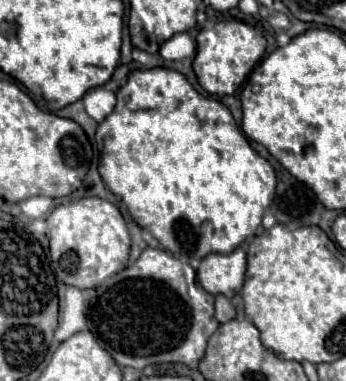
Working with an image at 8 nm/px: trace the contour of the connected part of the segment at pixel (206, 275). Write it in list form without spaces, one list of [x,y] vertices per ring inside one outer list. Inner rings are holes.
[[[239,247],[227,255],[207,255],[201,259],[201,265],[196,270],[197,279],[205,291],[211,295],[233,297],[241,291],[243,279],[247,271],[247,255]]]

